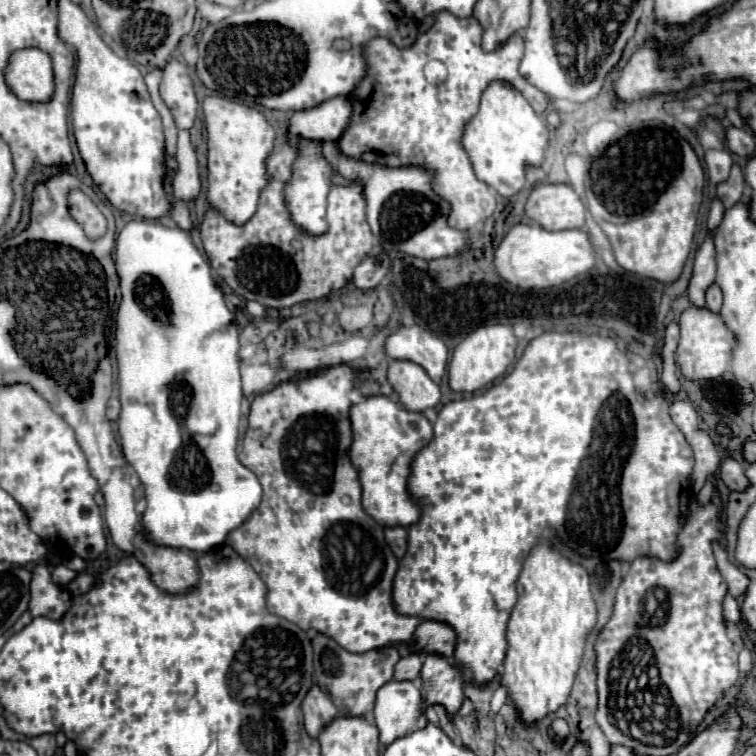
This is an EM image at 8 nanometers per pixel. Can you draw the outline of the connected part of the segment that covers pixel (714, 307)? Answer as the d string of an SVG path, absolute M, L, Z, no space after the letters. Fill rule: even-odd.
M716 283L710 285L710 289L706 291L706 307L712 313L718 313L722 307L722 291L720 291L720 287L716 287Z

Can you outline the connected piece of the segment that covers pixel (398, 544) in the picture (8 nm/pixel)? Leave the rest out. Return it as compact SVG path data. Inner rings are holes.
M386 527L384 537L386 537L386 543L392 547L394 555L398 559L402 559L404 553L406 553L406 541L408 541L406 529L404 527Z

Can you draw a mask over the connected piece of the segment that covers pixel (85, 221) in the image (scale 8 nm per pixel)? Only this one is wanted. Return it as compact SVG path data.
M72 191L68 205L72 217L82 225L84 233L90 239L98 239L106 233L106 217L100 213L100 209L88 195L84 195L82 191Z

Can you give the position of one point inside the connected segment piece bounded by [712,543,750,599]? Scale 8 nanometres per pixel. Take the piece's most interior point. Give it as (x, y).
(738, 583)

